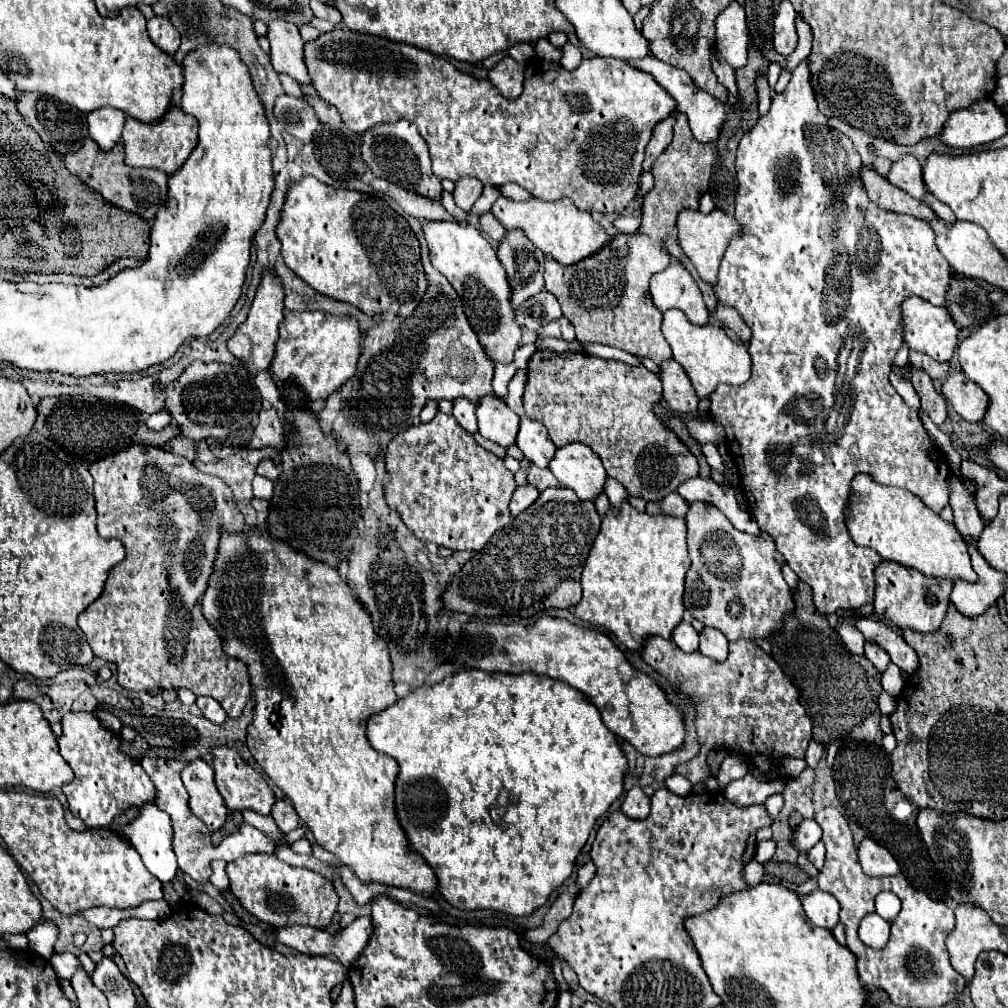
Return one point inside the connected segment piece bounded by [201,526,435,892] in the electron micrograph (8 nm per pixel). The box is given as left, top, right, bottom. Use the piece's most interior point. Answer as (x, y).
(319, 670)

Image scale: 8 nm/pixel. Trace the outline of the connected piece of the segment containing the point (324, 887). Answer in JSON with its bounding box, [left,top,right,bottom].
[227,854,337,930]

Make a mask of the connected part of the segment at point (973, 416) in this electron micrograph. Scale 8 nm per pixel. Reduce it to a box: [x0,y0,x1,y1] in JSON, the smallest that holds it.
[941,372,989,422]

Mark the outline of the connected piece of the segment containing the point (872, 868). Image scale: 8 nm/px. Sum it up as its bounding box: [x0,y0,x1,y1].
[859,838,899,876]

